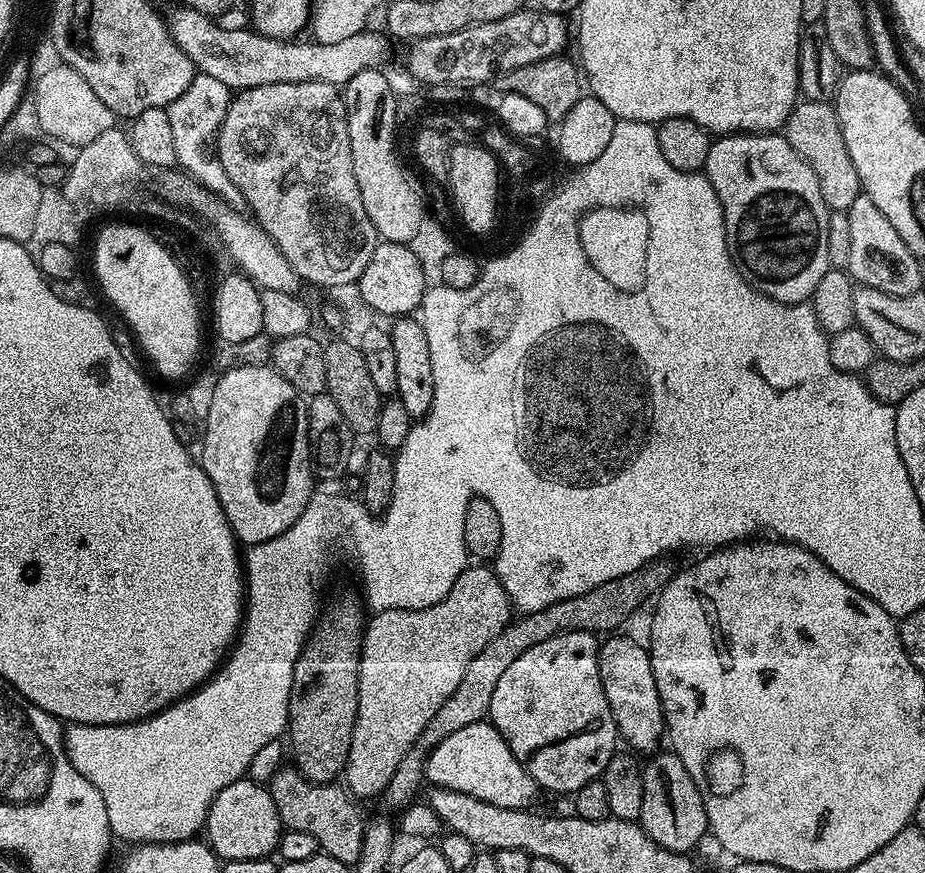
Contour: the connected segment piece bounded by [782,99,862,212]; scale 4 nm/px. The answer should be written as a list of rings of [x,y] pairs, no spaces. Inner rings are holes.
[[[801,99],[785,122],[782,135],[790,142],[790,146],[794,146],[806,166],[814,170],[814,178],[818,178],[818,190],[822,190],[822,198],[828,209],[832,212],[847,212],[850,206],[854,206],[854,198],[862,195],[858,170],[854,170],[850,150],[846,150],[846,138],[842,138],[838,114],[831,103]]]

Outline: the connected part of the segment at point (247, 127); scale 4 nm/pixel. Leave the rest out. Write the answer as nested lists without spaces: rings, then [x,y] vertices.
[[[282,82],[237,91],[214,137],[220,168],[242,190],[251,215],[270,234],[305,285],[355,285],[378,237],[362,206],[350,158],[348,115],[335,84]]]

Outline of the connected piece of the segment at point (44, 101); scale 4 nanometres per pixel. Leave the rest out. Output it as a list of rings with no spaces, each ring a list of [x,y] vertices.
[[[56,62],[53,68],[37,75],[34,81],[39,85],[38,120],[45,137],[53,136],[48,138],[53,141],[61,140],[64,144],[81,146],[92,142],[117,123],[118,118],[110,110],[110,106],[106,106],[106,102],[102,102],[102,98],[94,94],[90,82],[86,82],[86,78],[82,78],[82,74],[78,74],[78,70],[74,70],[69,64]]]

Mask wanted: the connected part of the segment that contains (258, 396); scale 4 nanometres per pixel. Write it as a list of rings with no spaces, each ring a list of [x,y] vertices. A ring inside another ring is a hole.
[[[268,364],[229,368],[221,371],[219,375],[216,385],[212,388],[212,401],[208,404],[208,421],[204,424],[204,449],[198,452],[198,463],[210,478],[214,490],[218,494],[218,502],[226,514],[226,522],[232,527],[232,535],[241,545],[251,546],[258,542],[266,542],[270,538],[278,538],[278,534],[290,530],[290,526],[294,526],[294,522],[298,522],[302,510],[306,510],[306,506],[310,502],[314,491],[314,485],[312,485],[314,473],[312,470],[312,451],[308,448],[308,427],[306,426],[308,405],[305,397],[297,392],[296,388],[280,372]]]

